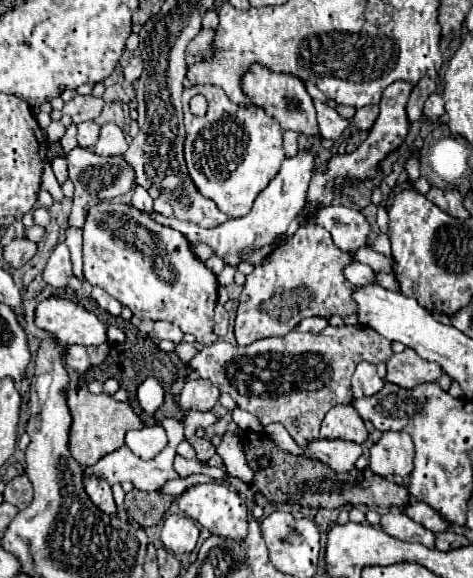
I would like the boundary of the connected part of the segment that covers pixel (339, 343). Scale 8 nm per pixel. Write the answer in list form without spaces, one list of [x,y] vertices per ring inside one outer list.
[[[343,325],[343,327],[325,327],[321,333],[301,333],[291,331],[283,337],[259,339],[251,345],[239,347],[225,341],[215,341],[209,347],[203,347],[195,359],[189,363],[201,379],[209,379],[219,387],[221,393],[229,393],[237,407],[253,413],[263,425],[281,423],[289,435],[299,443],[307,445],[307,439],[319,439],[319,427],[325,413],[341,403],[351,403],[351,375],[361,361],[381,363],[393,355],[391,341],[383,339],[377,331],[367,325]]]

